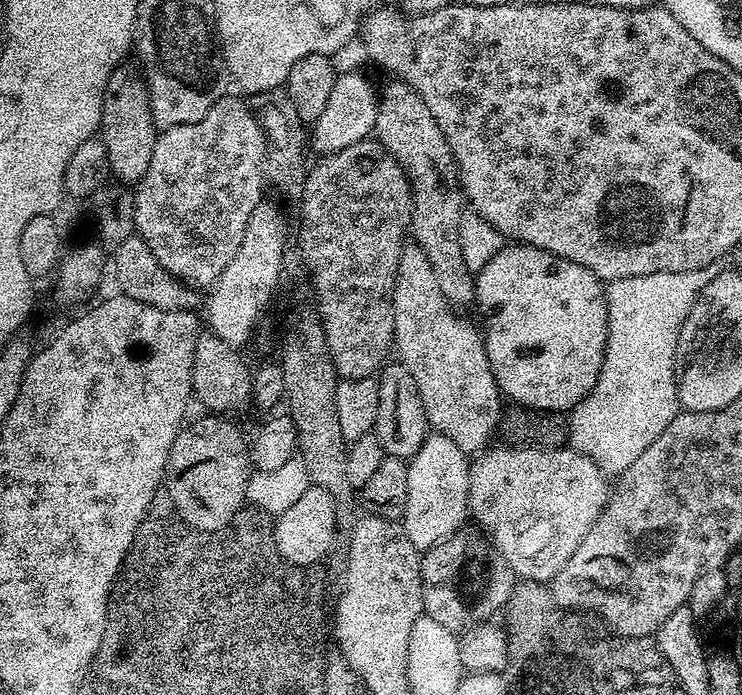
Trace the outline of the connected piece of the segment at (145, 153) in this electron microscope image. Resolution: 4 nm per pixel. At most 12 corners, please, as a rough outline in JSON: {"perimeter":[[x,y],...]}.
{"perimeter":[[141,69],[110,74],[98,133],[111,175],[139,184],[158,135]]}

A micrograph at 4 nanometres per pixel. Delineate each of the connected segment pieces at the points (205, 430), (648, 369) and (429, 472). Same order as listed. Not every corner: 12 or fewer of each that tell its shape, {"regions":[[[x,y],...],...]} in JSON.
{"regions":[[[185,423],[166,465],[176,513],[200,532],[245,507],[246,436]],[[713,275],[618,281],[571,447],[625,472],[681,411],[678,338]],[[429,434],[407,461],[406,538],[457,535],[468,511],[465,452]]]}

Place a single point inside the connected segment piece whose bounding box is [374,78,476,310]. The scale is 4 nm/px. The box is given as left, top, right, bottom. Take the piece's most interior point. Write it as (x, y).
(404, 127)

